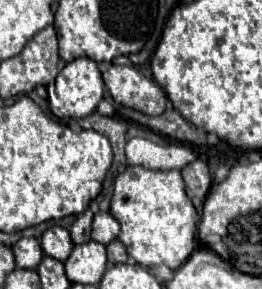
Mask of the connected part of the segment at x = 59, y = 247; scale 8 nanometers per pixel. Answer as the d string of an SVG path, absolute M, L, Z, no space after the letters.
M52 226L42 236L42 250L46 256L52 256L60 262L64 262L74 248L74 242L70 238L70 232L62 226Z

